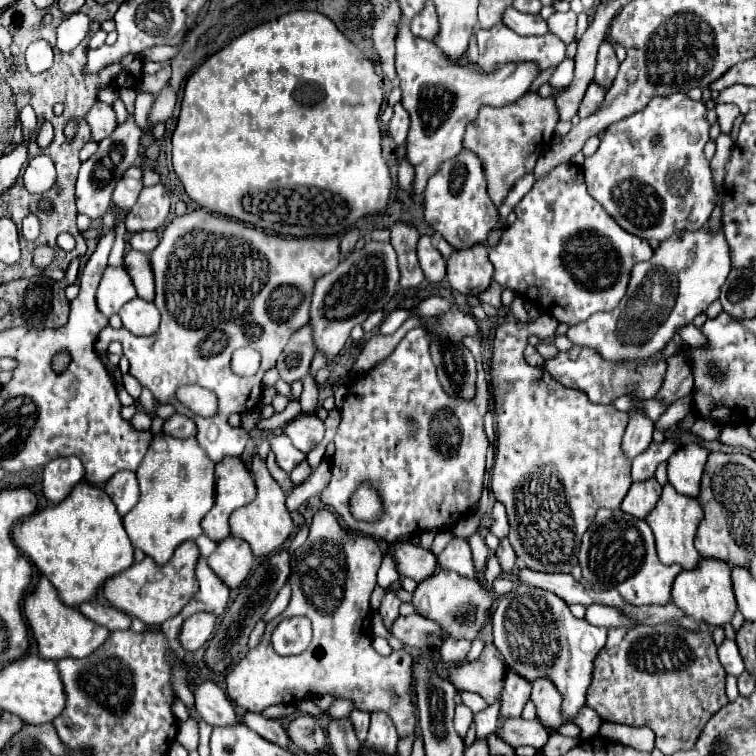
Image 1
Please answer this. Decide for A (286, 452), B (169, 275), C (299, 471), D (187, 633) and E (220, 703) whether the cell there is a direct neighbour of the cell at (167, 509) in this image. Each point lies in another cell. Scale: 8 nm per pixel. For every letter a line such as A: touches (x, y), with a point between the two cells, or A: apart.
A: apart
B: touches (204, 450)
C: apart
D: apart
E: apart

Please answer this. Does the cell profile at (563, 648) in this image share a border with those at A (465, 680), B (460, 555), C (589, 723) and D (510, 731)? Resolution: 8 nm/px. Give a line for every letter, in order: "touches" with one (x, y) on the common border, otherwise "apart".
A: touches (501, 654)
B: apart
C: touches (579, 713)
D: apart

